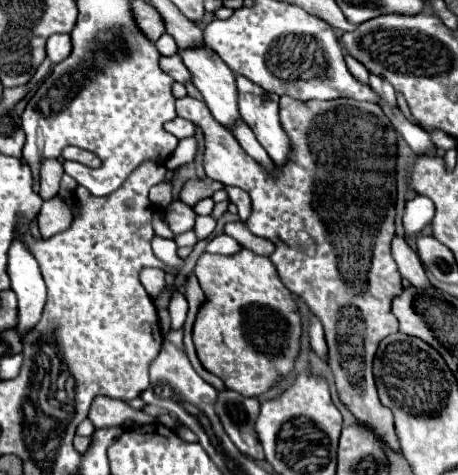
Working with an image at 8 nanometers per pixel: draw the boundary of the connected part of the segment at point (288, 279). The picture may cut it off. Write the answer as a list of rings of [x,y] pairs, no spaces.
[[[191,96],[177,100],[177,116],[187,118],[201,126],[205,134],[205,172],[209,178],[223,182],[225,186],[239,186],[249,192],[253,200],[253,212],[245,220],[245,226],[263,238],[277,244],[277,252],[271,254],[273,264],[281,280],[293,294],[299,294],[313,314],[321,320],[325,328],[325,338],[329,346],[329,368],[335,374],[335,384],[341,402],[351,410],[351,414],[373,428],[383,442],[397,448],[397,436],[393,430],[393,414],[385,408],[377,396],[371,364],[379,342],[399,330],[399,322],[391,312],[391,302],[403,292],[401,274],[391,256],[391,240],[395,236],[395,198],[397,198],[397,134],[389,118],[383,114],[379,104],[357,102],[357,100],[295,100],[291,96],[281,96],[279,116],[285,132],[293,140],[293,160],[289,168],[277,170],[277,180],[269,180],[263,168],[251,160],[241,146],[237,146],[235,136],[213,120],[209,108]]]

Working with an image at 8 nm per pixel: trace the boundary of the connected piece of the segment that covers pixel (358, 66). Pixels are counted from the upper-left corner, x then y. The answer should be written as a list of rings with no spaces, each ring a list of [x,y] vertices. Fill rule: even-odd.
[[[345,54],[345,64],[347,64],[349,72],[355,76],[355,80],[359,80],[359,82],[363,82],[363,84],[369,82],[369,72],[367,72],[367,68],[365,68],[361,62],[357,62],[355,58],[351,58],[349,54]]]

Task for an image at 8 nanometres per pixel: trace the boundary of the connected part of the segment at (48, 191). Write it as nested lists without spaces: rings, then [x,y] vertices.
[[[45,160],[41,164],[41,188],[39,188],[39,196],[43,200],[49,200],[49,198],[57,196],[59,182],[61,182],[63,174],[65,174],[63,164],[57,162],[57,160]]]

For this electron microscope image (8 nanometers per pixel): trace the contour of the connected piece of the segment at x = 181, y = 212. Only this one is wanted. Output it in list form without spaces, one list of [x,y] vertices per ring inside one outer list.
[[[174,201],[166,209],[165,218],[176,236],[193,228],[197,214],[193,212],[191,206],[187,206],[187,204],[183,204],[181,201]]]

